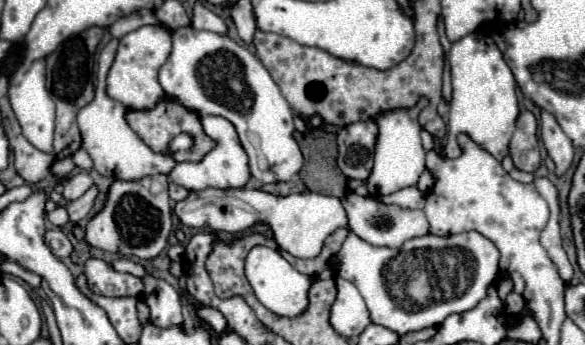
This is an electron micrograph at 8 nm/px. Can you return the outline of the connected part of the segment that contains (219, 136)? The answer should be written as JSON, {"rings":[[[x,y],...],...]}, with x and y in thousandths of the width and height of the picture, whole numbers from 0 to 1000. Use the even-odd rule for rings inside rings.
{"rings":[[[347,336],[344,354],[347,354],[350,388],[361,394],[371,412],[371,423],[337,475],[330,475],[330,470],[303,475],[289,504],[292,528],[299,528],[299,533],[306,533],[306,539],[313,539],[326,557],[340,557],[340,551],[350,551],[350,545],[391,551],[391,545],[422,539],[422,528],[429,516],[429,499],[426,499],[426,481],[422,481],[419,435],[412,429],[412,412],[409,412],[409,394],[405,394],[398,359],[391,348],[385,348],[381,336]]]}

